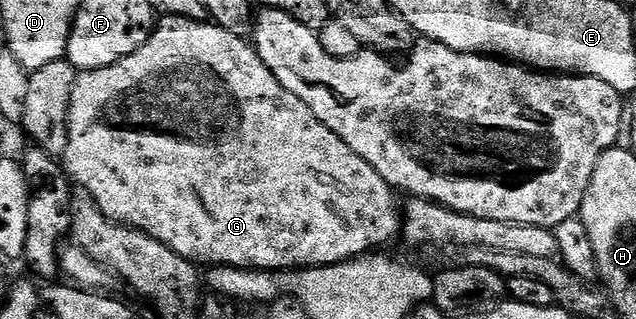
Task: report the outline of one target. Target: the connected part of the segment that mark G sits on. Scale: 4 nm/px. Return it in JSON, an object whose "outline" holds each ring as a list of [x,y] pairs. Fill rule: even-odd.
{"outline":[[[164,16],[156,23],[155,29],[151,31],[151,37],[140,48],[133,50],[133,54],[122,56],[120,60],[113,62],[113,66],[105,66],[104,68],[89,70],[88,72],[79,72],[75,77],[75,85],[71,91],[71,101],[68,104],[67,145],[61,157],[61,165],[70,183],[76,189],[82,190],[86,195],[90,196],[92,202],[101,210],[101,214],[105,214],[117,224],[126,224],[128,228],[136,228],[145,234],[149,234],[154,240],[164,244],[166,248],[172,248],[182,260],[192,261],[199,266],[253,268],[256,270],[322,268],[325,264],[339,264],[342,260],[353,260],[356,256],[362,256],[370,253],[372,250],[382,249],[379,248],[382,244],[389,243],[394,236],[396,239],[397,233],[401,228],[401,212],[397,204],[395,208],[396,193],[391,185],[385,182],[385,178],[381,178],[381,174],[377,174],[377,170],[373,170],[373,166],[369,166],[369,162],[365,162],[365,158],[361,158],[353,150],[349,150],[349,146],[345,146],[342,138],[337,134],[333,134],[333,130],[329,130],[323,125],[309,110],[309,106],[305,106],[305,102],[301,102],[301,98],[297,98],[297,94],[285,90],[285,86],[281,86],[281,82],[277,82],[277,78],[273,78],[269,66],[265,66],[265,62],[261,62],[261,58],[255,53],[254,47],[244,37],[233,34],[229,30],[225,30],[221,26],[217,26],[207,20],[190,20],[189,18]]]}

